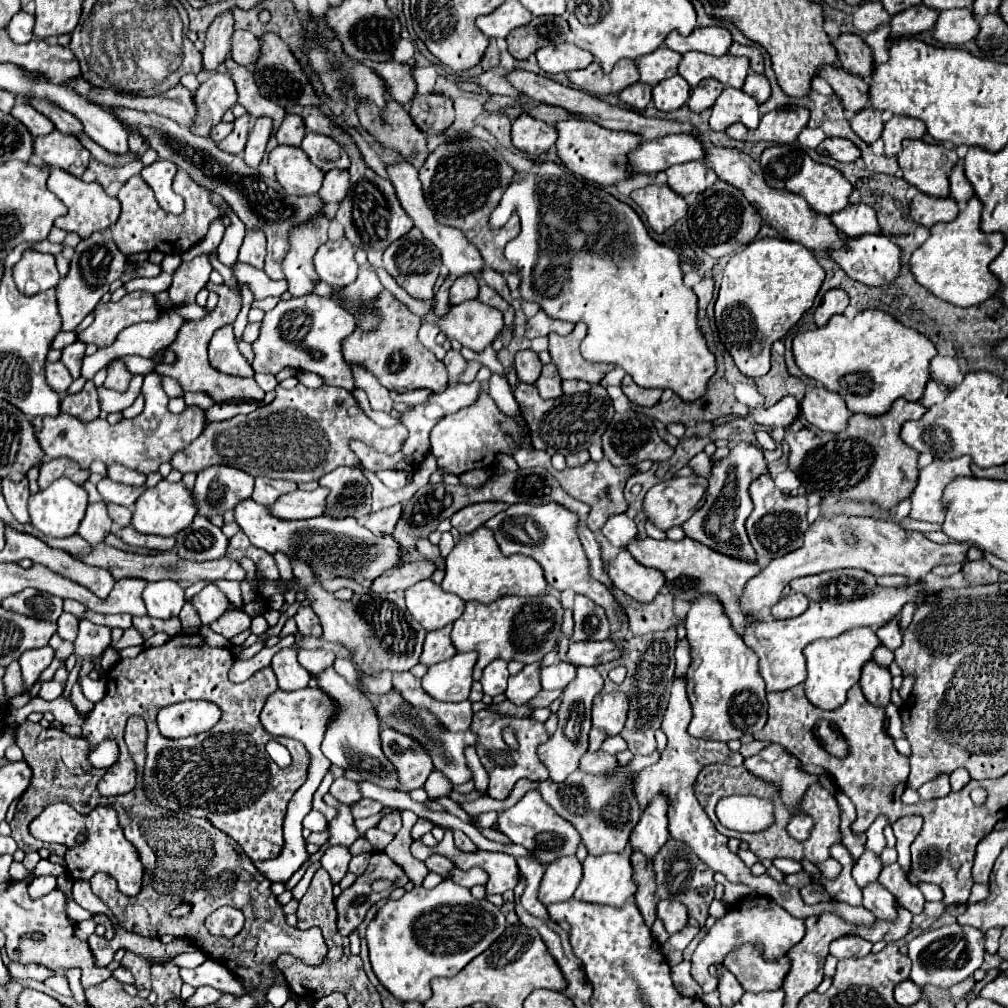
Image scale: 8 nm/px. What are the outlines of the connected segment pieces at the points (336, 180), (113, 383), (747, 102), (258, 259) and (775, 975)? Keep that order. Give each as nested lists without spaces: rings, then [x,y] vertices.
[[[329,170],[325,174],[319,196],[325,204],[339,204],[349,190],[349,172],[347,170]]]
[[[121,358],[111,360],[111,364],[107,366],[107,380],[105,380],[105,388],[117,390],[117,392],[125,392],[129,388],[129,380],[133,378],[133,374],[127,370],[125,362]]]
[[[725,88],[723,94],[717,98],[717,102],[713,104],[711,130],[723,132],[729,128],[729,124],[737,124],[737,122],[755,130],[759,124],[757,108],[759,108],[757,100],[753,100],[743,90]]]
[[[247,230],[243,246],[239,250],[239,262],[251,264],[253,268],[263,268],[265,260],[265,236],[259,230]]]
[[[743,944],[729,952],[723,960],[723,966],[739,980],[747,992],[779,990],[791,968],[785,956],[777,960],[763,958],[759,944]]]

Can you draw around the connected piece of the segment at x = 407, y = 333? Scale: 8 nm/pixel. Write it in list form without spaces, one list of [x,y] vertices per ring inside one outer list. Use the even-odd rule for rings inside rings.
[[[383,290],[375,300],[373,308],[379,314],[379,324],[373,330],[359,330],[355,328],[351,336],[347,336],[341,344],[343,356],[351,364],[361,364],[371,370],[377,380],[393,392],[409,392],[419,388],[441,390],[447,386],[447,370],[441,360],[435,358],[431,350],[427,350],[419,338],[417,330],[421,320],[411,314],[401,302],[397,302],[387,290]]]

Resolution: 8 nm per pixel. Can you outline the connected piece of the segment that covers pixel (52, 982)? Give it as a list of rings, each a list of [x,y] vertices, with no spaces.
[[[57,974],[45,980],[44,984],[54,989],[55,991],[57,991],[57,993],[61,995],[68,996],[68,997],[73,996],[65,976]]]

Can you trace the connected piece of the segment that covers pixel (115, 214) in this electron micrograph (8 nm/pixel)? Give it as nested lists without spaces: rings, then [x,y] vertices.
[[[51,168],[51,174],[49,174],[49,180],[47,180],[47,186],[49,190],[67,206],[67,216],[63,220],[55,220],[55,226],[65,230],[65,232],[75,232],[79,234],[81,238],[89,238],[93,232],[103,232],[107,230],[111,224],[117,222],[119,218],[119,200],[117,198],[111,198],[105,194],[105,190],[97,184],[97,182],[83,182],[75,176],[71,176],[69,172],[65,170],[59,170],[59,168]]]

